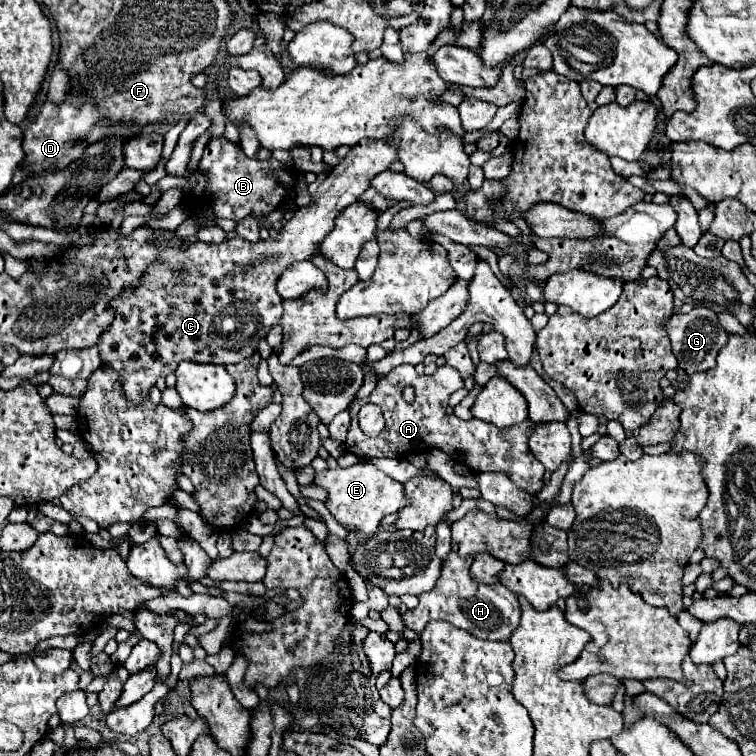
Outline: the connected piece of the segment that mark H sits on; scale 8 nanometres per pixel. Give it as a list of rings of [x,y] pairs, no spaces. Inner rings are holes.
[[[448,554],[442,562],[442,572],[436,586],[430,592],[420,594],[420,604],[414,610],[402,614],[406,628],[420,634],[430,620],[446,620],[456,628],[462,628],[470,634],[476,634],[482,640],[508,640],[514,628],[520,622],[520,604],[518,596],[504,588],[500,582],[484,586],[470,578],[472,558],[460,558],[458,554]]]

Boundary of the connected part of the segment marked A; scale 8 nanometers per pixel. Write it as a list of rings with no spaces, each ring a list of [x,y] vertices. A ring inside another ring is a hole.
[[[402,364],[400,368],[394,368],[386,378],[378,378],[374,392],[366,400],[356,400],[350,406],[352,424],[348,428],[344,448],[358,458],[402,458],[402,456],[408,456],[414,452],[428,452],[434,448],[438,448],[446,454],[460,452],[460,462],[464,460],[464,464],[468,468],[472,468],[472,472],[476,472],[476,474],[506,472],[518,488],[522,488],[530,494],[538,494],[544,486],[542,476],[546,470],[544,470],[544,466],[540,466],[540,462],[536,462],[536,458],[528,446],[528,434],[532,434],[534,424],[530,420],[524,420],[524,422],[520,422],[520,426],[500,430],[488,422],[472,418],[464,426],[462,420],[458,420],[458,418],[452,420],[446,416],[448,398],[450,398],[450,394],[454,394],[460,388],[464,388],[460,372],[452,370],[452,366],[448,366],[448,364],[440,366],[434,372],[434,376],[426,376],[426,374],[418,376],[412,364]],[[404,386],[414,386],[414,390],[416,390],[416,400],[412,404],[408,404],[402,398]],[[364,402],[372,402],[372,404],[380,406],[384,412],[386,426],[384,426],[382,434],[376,438],[364,436],[362,430],[358,428],[356,416]]]

